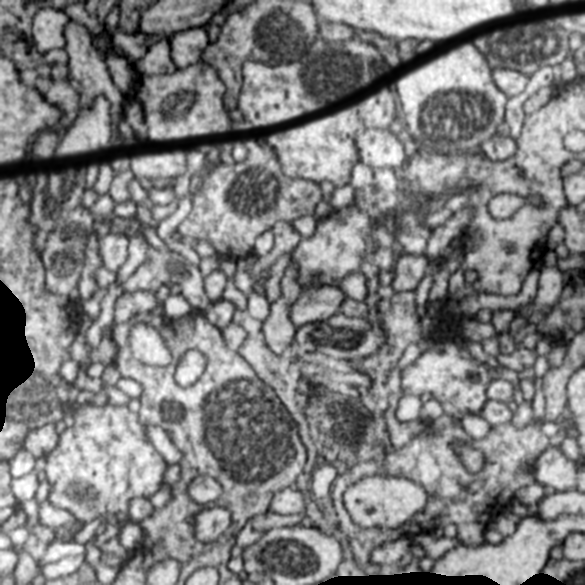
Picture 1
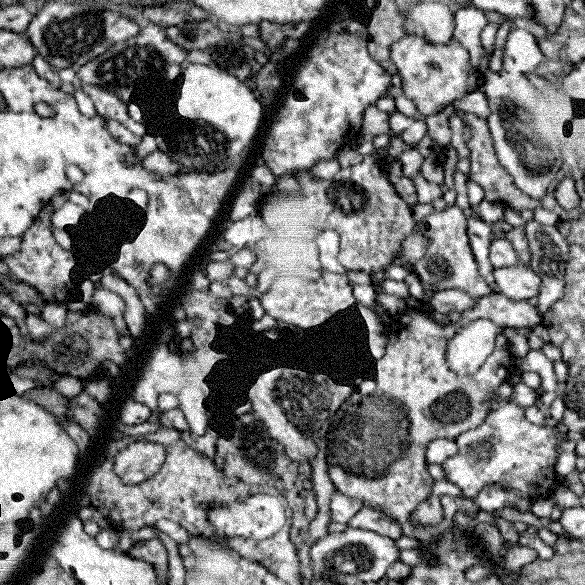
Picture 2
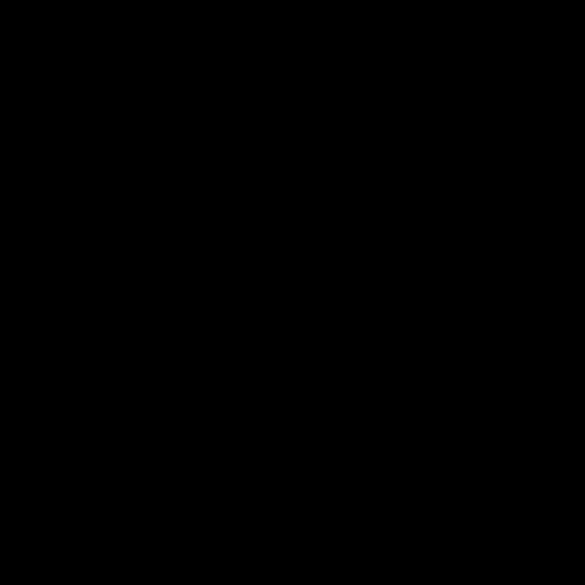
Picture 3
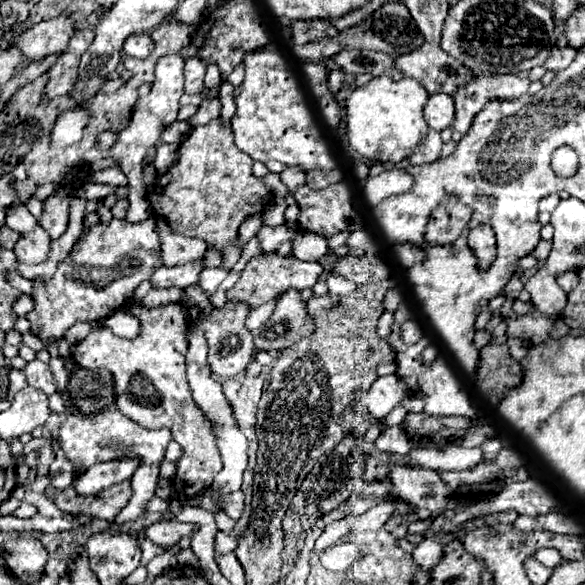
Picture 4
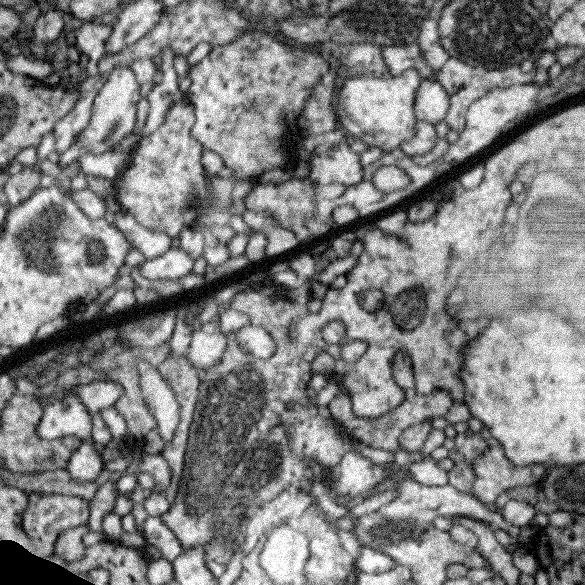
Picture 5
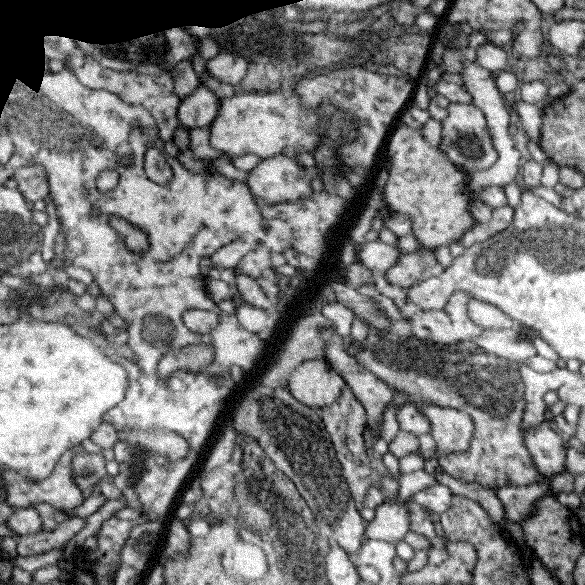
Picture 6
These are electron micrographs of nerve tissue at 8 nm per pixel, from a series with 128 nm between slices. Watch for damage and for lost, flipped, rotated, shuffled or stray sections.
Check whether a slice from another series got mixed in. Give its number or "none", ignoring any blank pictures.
none

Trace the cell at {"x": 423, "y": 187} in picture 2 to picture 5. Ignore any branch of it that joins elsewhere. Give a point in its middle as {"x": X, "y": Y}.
{"x": 161, "y": 99}

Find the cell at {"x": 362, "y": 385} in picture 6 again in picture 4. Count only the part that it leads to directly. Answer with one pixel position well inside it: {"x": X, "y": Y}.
{"x": 289, "y": 324}

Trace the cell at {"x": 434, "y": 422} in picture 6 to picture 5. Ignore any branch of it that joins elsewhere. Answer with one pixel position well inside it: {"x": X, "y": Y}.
{"x": 67, "y": 417}

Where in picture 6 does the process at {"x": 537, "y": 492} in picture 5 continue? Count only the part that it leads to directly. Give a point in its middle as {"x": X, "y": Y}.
{"x": 51, "y": 518}

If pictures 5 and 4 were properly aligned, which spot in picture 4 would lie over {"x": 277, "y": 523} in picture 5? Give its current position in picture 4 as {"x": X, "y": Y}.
{"x": 338, "y": 545}

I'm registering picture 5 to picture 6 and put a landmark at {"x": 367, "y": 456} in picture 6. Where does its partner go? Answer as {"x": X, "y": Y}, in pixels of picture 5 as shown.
{"x": 157, "y": 435}

